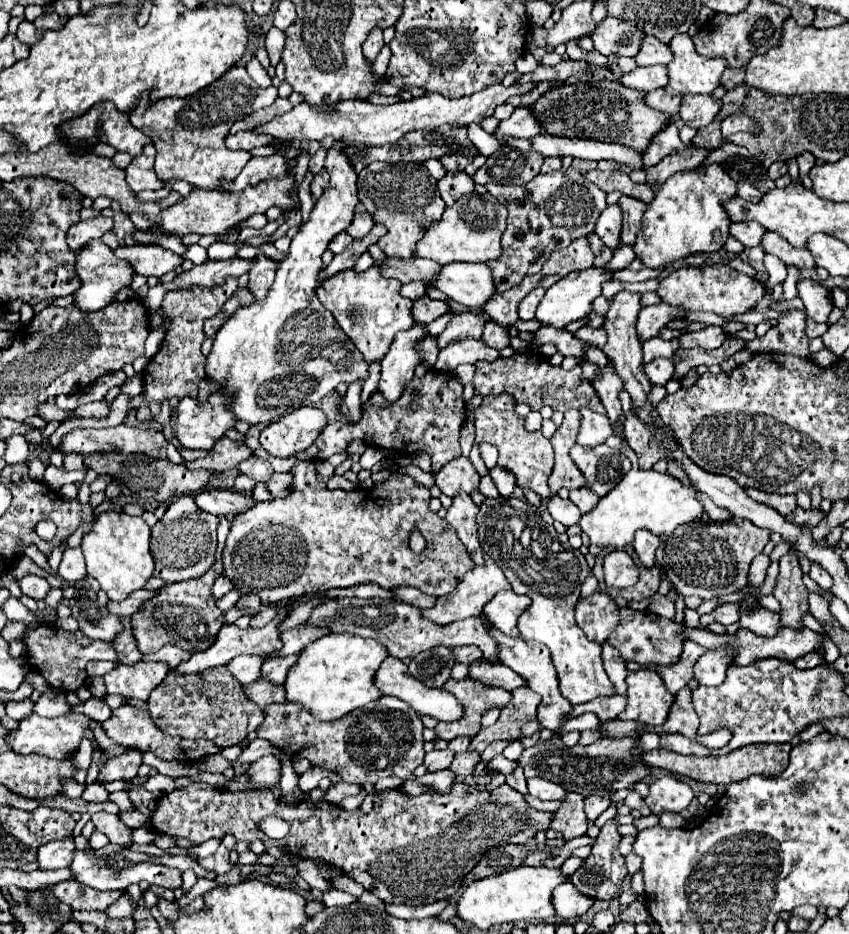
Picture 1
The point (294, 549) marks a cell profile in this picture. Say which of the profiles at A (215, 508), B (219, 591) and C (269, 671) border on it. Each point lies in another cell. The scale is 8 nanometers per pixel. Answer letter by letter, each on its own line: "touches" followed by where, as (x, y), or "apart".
A: touches (246, 510)
B: touches (229, 580)
C: apart

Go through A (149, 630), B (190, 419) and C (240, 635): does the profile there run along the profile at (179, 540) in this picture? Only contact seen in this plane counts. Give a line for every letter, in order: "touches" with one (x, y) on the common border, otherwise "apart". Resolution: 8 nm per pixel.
A: touches (190, 578)
B: apart
C: apart

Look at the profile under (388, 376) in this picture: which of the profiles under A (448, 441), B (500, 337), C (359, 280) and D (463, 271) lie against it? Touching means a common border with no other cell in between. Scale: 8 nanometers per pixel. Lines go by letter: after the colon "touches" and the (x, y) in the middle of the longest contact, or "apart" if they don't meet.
A: touches (387, 401)
B: apart
C: touches (394, 338)
D: apart

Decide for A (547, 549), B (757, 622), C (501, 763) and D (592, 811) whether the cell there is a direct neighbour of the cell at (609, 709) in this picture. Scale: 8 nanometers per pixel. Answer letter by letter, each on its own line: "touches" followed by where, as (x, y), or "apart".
A: touches (594, 698)
B: apart
C: apart
D: apart

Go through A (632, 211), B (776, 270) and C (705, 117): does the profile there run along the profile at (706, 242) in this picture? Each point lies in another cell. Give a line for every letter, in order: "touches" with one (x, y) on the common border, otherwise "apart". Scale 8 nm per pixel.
A: touches (640, 224)
B: apart
C: apart

